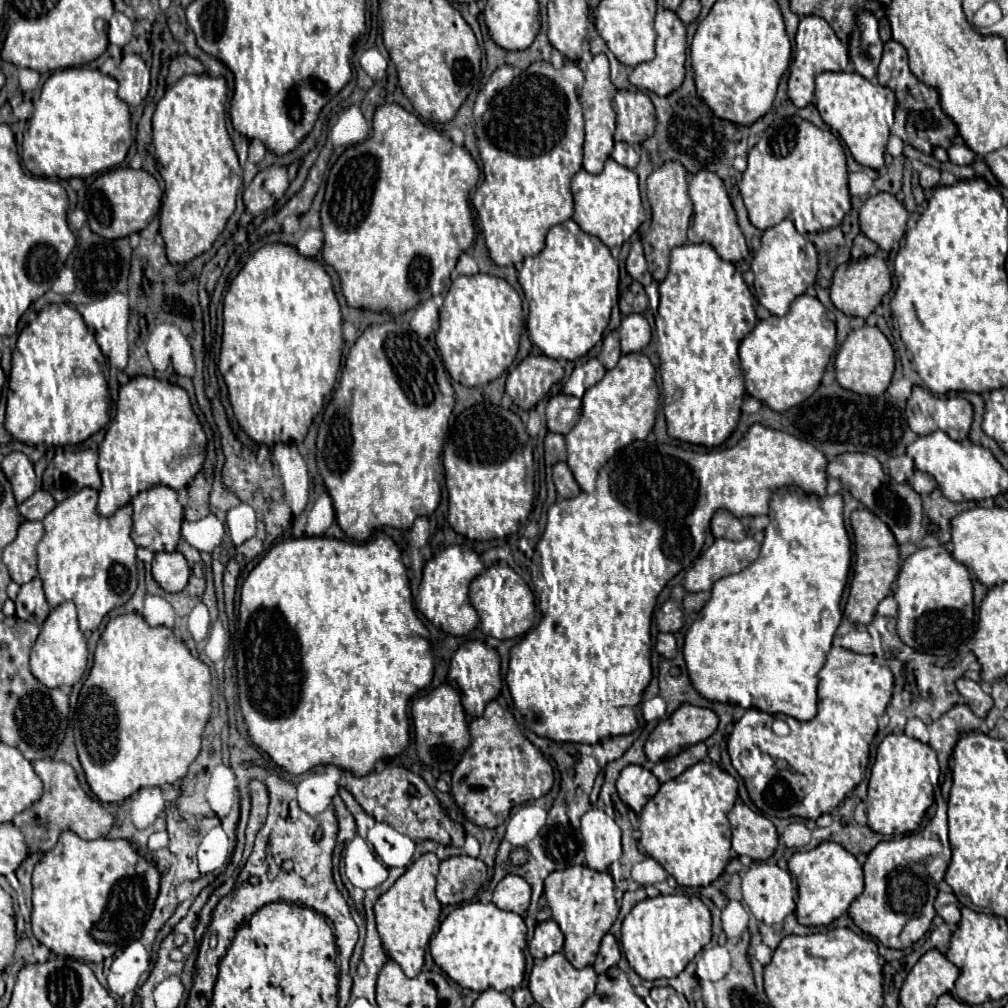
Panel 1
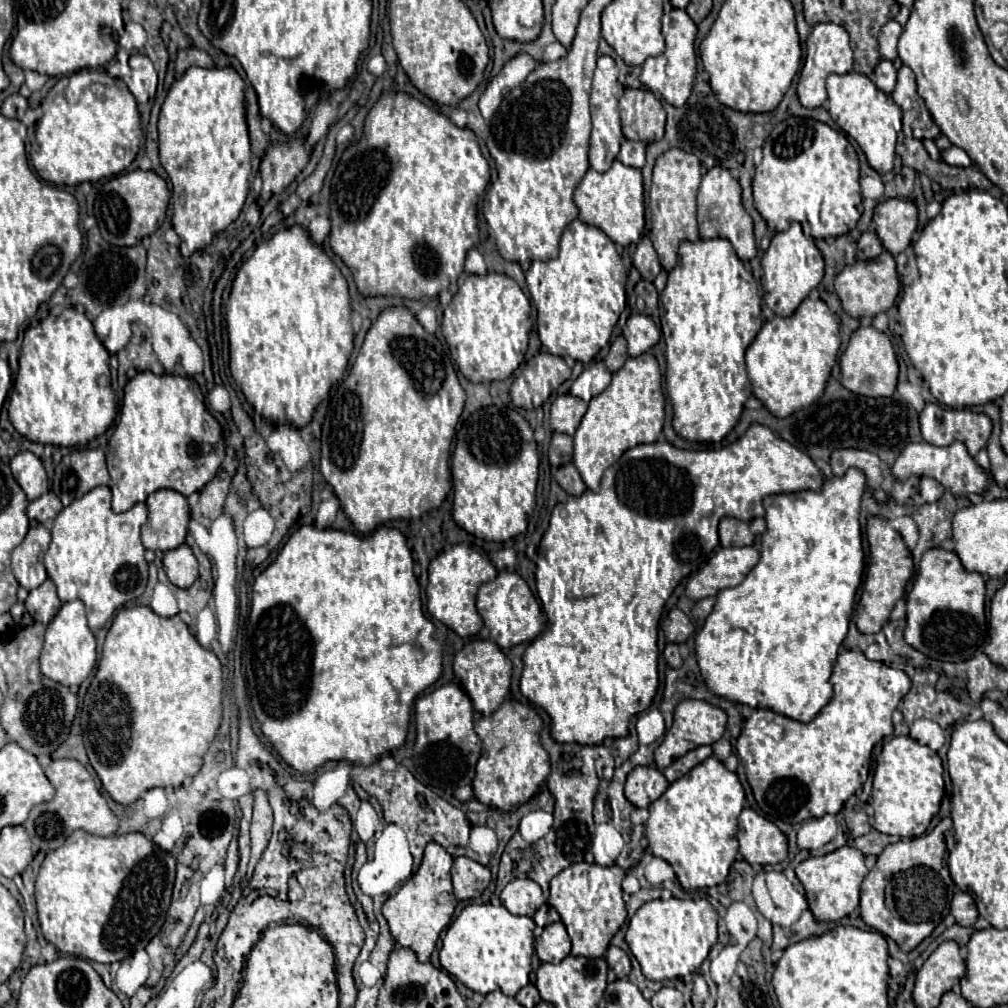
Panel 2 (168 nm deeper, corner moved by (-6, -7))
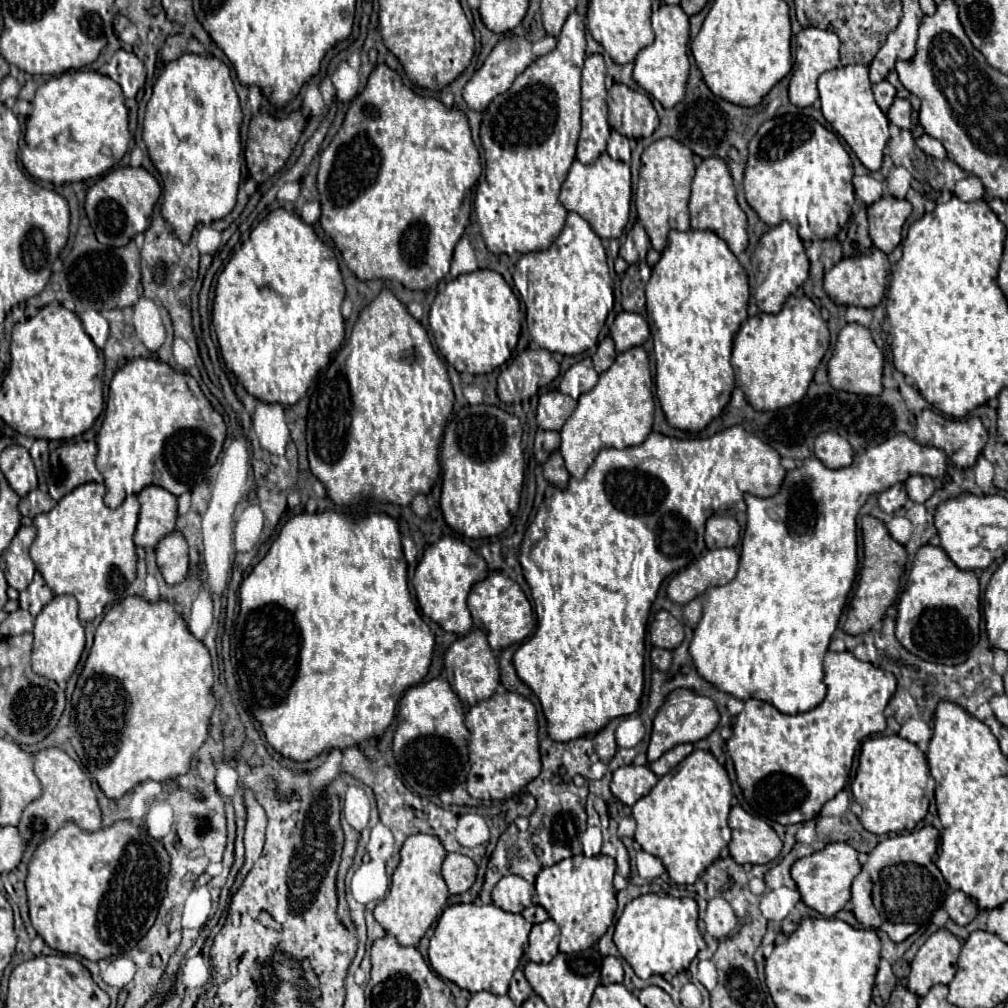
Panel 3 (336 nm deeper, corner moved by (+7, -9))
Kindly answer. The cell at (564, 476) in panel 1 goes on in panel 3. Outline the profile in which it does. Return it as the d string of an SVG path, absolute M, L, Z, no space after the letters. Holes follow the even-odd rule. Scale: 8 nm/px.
M559 450L553 452L553 454L547 458L547 462L543 464L543 474L545 474L545 478L547 478L551 484L555 484L555 486L559 486L559 488L565 488L565 486L567 486L567 482L569 482L569 472L565 470L563 456L559 454Z

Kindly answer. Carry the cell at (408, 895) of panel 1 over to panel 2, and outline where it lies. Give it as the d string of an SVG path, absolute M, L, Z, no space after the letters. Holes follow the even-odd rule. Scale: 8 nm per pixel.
M430 842L424 850L424 860L420 868L382 906L382 914L390 926L390 934L394 936L394 942L402 948L410 948L418 956L418 962L430 960L430 954L436 948L440 932L452 920L454 894L452 894L450 866L452 866L452 856L440 844Z

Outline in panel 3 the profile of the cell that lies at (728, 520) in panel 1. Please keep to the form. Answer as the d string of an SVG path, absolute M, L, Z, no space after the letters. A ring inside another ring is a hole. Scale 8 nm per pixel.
M711 516L705 526L705 545L708 549L733 548L739 542L739 523L733 516Z

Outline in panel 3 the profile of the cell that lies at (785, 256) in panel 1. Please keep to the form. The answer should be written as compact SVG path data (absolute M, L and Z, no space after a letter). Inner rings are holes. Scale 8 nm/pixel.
M789 222L769 228L759 238L759 244L751 258L751 272L749 272L749 288L759 310L767 314L777 314L785 298L791 296L807 280L807 272L809 272L809 260L805 256L805 248L797 230Z

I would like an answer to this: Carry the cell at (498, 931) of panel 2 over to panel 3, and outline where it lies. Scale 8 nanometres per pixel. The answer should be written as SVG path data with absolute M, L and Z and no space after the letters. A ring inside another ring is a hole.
M455 904L447 906L445 912L441 914L435 934L429 944L429 962L433 970L451 982L455 982L459 988L469 990L471 994L475 992L491 992L491 994L507 994L509 982L513 978L513 972L517 968L519 958L523 956L523 948L527 944L531 924L521 916L521 914L511 914L501 910L495 904Z

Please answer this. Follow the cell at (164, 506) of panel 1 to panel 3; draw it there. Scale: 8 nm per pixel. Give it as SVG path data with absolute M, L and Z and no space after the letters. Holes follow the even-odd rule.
M147 486L137 498L141 502L141 512L135 530L135 544L155 548L161 538L175 530L177 498L161 486Z

